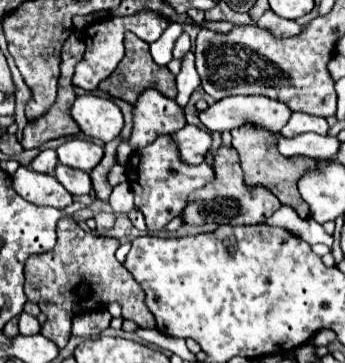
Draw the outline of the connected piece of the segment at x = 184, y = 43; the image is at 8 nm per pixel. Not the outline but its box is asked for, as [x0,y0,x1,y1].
[173,32,191,59]

